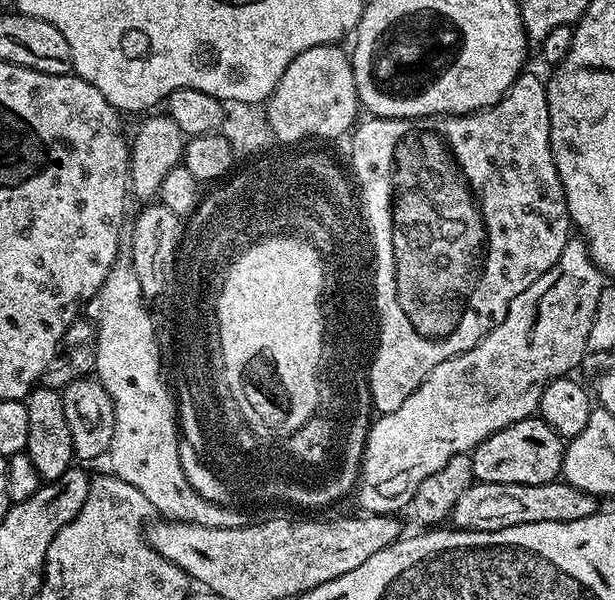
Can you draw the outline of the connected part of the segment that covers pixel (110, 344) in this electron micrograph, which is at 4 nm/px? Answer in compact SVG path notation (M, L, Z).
M119 254L118 258L114 260L112 269L108 273L108 277L104 281L104 285L100 285L100 289L90 300L88 304L88 312L94 318L94 323L98 326L98 347L93 352L94 354L94 367L93 374L96 376L98 382L104 385L104 389L112 397L114 402L114 436L110 442L110 450L108 452L108 460L110 459L109 470L117 475L119 479L128 481L128 485L136 485L136 489L140 489L140 493L144 493L144 497L148 497L151 508L155 512L158 511L163 520L173 521L175 523L195 523L196 525L204 525L205 527L231 527L234 523L244 523L243 516L230 514L228 508L222 508L220 505L214 505L212 501L206 500L192 487L186 479L183 470L180 467L180 456L174 449L174 431L173 431L173 415L171 415L170 400L166 396L166 391L162 388L162 383L158 380L158 363L155 359L154 338L151 338L150 321L147 313L147 304L144 303L144 296L140 289L140 281L136 281L136 273L134 272L134 264L130 261L129 254Z

